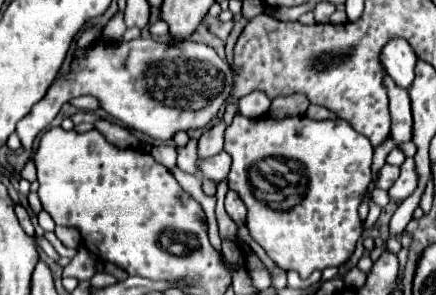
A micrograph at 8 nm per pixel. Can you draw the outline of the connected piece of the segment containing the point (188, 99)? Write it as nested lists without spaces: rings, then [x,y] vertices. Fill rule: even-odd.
[[[136,38],[120,46],[96,46],[76,50],[70,74],[56,78],[44,100],[40,100],[20,122],[16,134],[24,150],[32,148],[34,138],[52,122],[60,106],[82,94],[100,100],[102,108],[124,126],[144,132],[156,140],[172,140],[176,132],[208,128],[220,108],[232,96],[234,68],[204,42],[184,40],[182,44]]]

